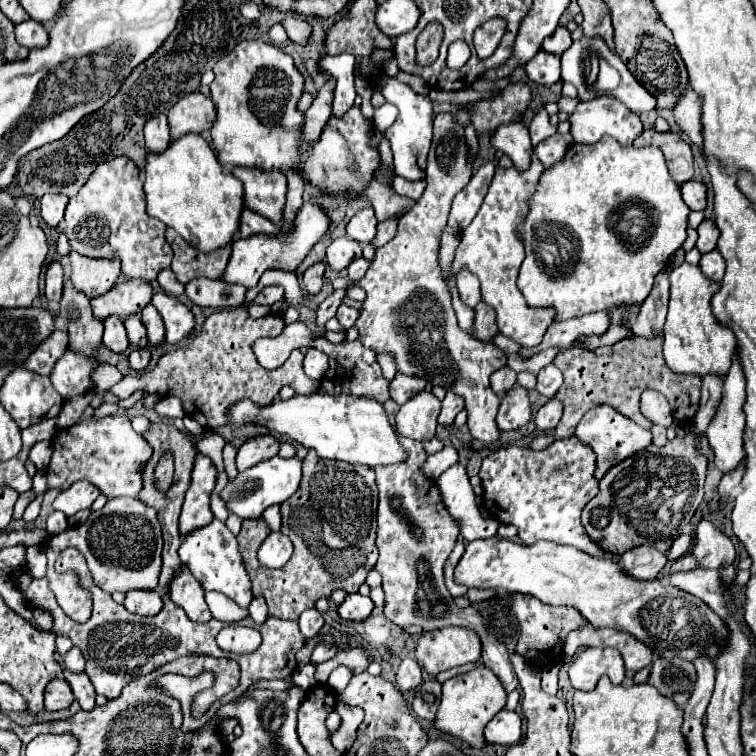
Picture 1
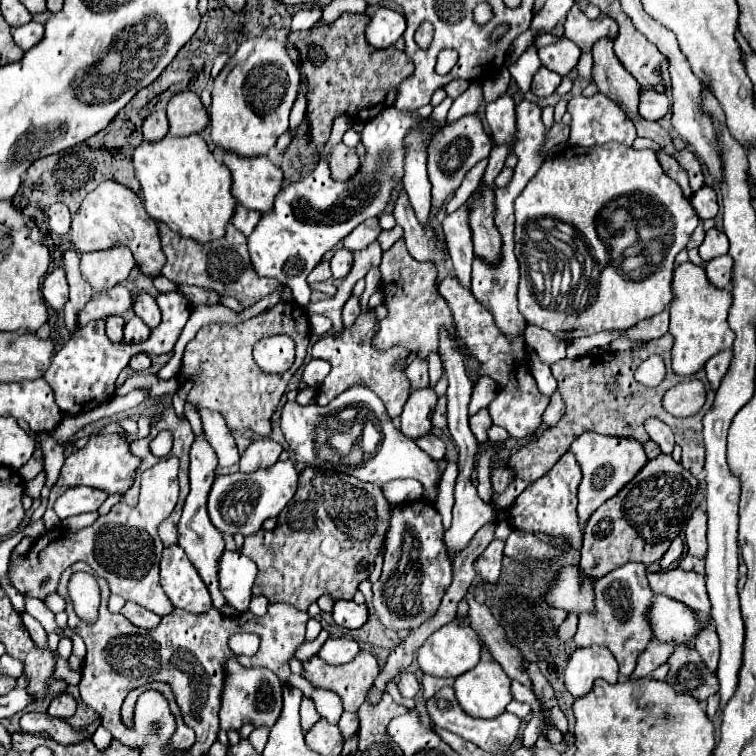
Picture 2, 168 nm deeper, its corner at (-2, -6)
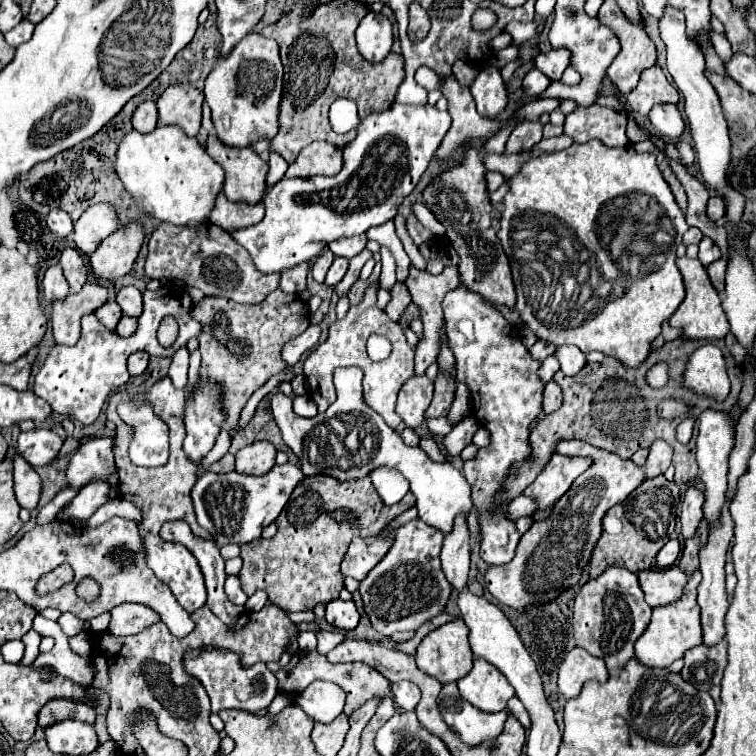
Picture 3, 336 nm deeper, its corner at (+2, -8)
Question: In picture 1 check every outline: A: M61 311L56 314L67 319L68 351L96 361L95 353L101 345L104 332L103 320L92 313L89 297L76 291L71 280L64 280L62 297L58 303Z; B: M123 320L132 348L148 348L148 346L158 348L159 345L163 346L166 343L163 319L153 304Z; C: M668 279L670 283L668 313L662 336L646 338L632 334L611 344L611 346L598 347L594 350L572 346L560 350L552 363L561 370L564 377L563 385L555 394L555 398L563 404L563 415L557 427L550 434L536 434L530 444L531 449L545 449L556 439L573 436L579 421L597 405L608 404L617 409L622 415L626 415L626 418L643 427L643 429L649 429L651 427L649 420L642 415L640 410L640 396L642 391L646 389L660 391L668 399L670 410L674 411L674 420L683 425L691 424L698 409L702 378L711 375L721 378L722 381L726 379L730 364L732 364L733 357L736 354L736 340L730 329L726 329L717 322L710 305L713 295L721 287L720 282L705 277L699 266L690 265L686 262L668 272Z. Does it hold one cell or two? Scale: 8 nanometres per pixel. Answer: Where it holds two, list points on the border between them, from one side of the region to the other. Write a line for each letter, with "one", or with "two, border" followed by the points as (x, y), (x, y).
A: one
B: two, border (139, 313), (145, 329), (150, 345)
C: two, border (663, 335), (661, 351), (666, 364), (675, 372), (697, 374), (701, 378)

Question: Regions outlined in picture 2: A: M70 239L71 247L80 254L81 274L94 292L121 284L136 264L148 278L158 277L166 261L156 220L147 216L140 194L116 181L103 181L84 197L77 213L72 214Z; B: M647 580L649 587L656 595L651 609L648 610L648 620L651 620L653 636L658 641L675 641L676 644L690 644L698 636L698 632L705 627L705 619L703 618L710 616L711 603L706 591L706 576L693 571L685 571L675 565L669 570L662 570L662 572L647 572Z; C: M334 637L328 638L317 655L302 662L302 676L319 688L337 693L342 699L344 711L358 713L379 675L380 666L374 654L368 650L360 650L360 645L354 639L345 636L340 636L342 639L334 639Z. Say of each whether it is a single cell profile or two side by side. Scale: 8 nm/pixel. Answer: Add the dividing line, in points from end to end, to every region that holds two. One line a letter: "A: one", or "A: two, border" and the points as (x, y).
A: two, border (80, 254), (86, 251), (101, 250), (117, 244), (124, 244), (131, 251), (136, 263)
B: two, border (656, 596), (663, 594), (674, 598), (691, 608), (702, 618)
C: two, border (359, 649), (352, 659), (341, 664), (328, 664), (318, 653)

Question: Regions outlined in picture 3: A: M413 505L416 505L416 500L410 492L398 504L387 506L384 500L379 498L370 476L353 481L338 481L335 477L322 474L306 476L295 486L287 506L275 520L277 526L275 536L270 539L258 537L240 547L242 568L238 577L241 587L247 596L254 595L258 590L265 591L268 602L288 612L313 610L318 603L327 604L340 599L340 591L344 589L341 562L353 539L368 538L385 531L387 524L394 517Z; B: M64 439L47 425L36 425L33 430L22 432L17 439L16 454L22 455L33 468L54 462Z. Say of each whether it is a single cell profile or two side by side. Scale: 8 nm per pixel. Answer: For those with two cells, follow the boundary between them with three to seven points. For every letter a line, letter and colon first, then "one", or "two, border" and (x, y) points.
A: one
B: one

